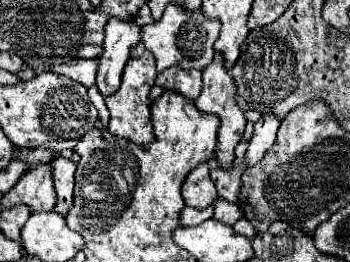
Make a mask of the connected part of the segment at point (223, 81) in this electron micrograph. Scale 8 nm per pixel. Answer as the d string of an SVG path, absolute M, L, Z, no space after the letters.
M215 55L213 63L203 71L203 91L195 99L195 107L201 113L213 113L221 119L221 127L217 131L217 149L215 149L215 159L217 159L221 169L231 169L233 167L235 147L243 139L243 131L245 131L245 123L247 123L241 109L235 103L235 93L237 91L235 91L235 85L231 83L231 75L225 71L223 63L219 63L219 55Z

